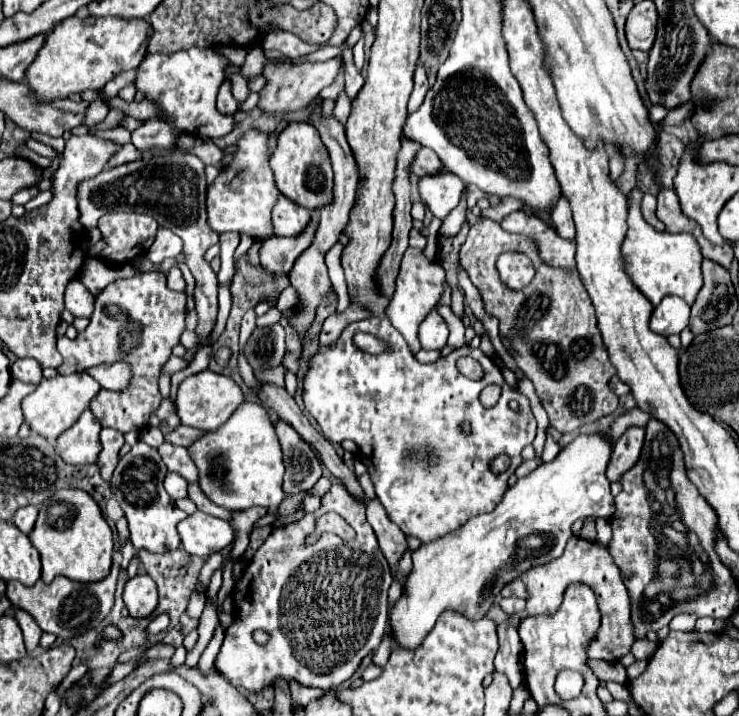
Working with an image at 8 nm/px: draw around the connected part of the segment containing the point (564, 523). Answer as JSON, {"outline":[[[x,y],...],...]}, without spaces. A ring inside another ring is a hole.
{"outline":[[[580,434],[562,448],[552,462],[540,464],[526,478],[520,478],[514,486],[510,486],[492,512],[478,514],[458,530],[414,550],[414,568],[404,582],[406,592],[394,604],[390,614],[396,644],[416,648],[446,608],[458,610],[472,620],[484,618],[492,606],[492,598],[506,582],[518,578],[532,566],[558,558],[564,552],[566,542],[574,536],[572,524],[578,518],[610,518],[616,510],[610,494],[610,480],[606,478],[612,446],[614,444],[608,436]],[[530,534],[546,536],[548,548],[542,556],[518,558],[518,544]]]}

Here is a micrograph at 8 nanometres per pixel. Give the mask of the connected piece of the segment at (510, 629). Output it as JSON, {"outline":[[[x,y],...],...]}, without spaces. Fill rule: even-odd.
{"outline":[[[498,624],[498,638],[500,648],[496,654],[496,670],[506,674],[512,688],[518,688],[524,684],[524,670],[522,670],[522,642],[514,626],[510,624]]]}

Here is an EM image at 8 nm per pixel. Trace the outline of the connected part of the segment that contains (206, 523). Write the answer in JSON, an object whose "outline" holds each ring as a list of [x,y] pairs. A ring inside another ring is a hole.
{"outline":[[[198,510],[178,524],[178,534],[184,550],[202,558],[208,558],[234,540],[234,532],[226,520]]]}

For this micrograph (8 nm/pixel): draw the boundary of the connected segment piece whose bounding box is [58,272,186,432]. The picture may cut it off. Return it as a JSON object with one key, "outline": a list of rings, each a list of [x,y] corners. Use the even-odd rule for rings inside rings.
{"outline":[[[146,272],[136,278],[114,280],[100,294],[96,294],[96,308],[90,316],[88,328],[72,342],[66,342],[64,336],[58,338],[58,352],[64,358],[58,372],[86,372],[98,364],[128,362],[132,368],[130,386],[123,392],[101,389],[90,402],[90,410],[104,428],[114,428],[120,432],[142,430],[148,424],[148,416],[162,402],[158,392],[160,368],[170,358],[172,346],[179,343],[184,330],[184,316],[186,294],[170,290],[164,274]]]}

